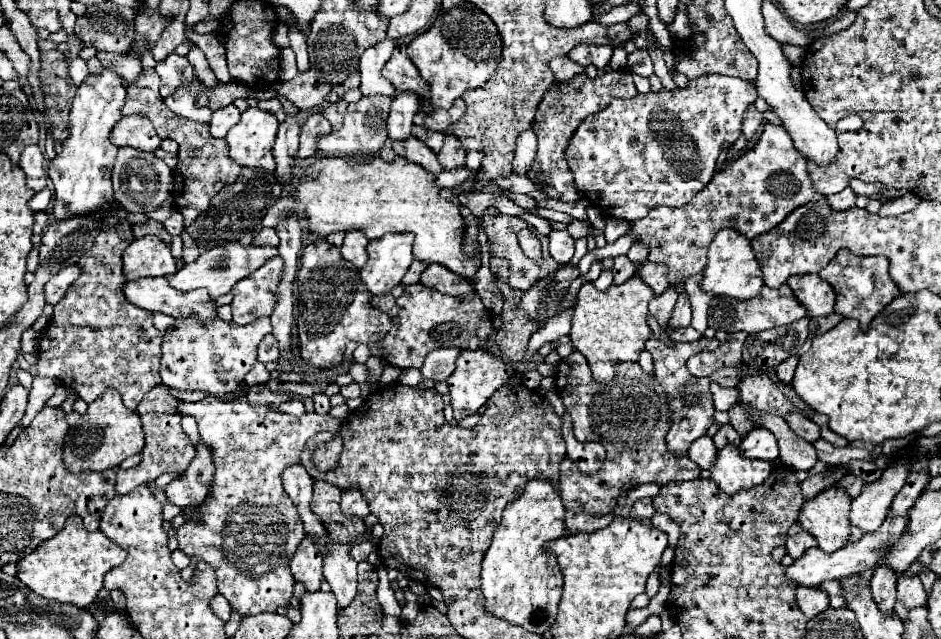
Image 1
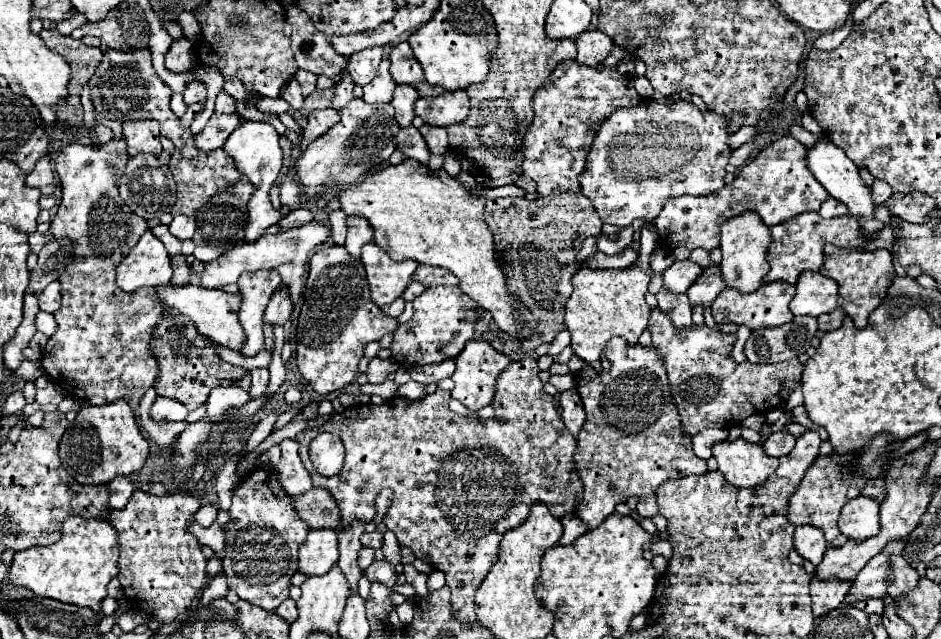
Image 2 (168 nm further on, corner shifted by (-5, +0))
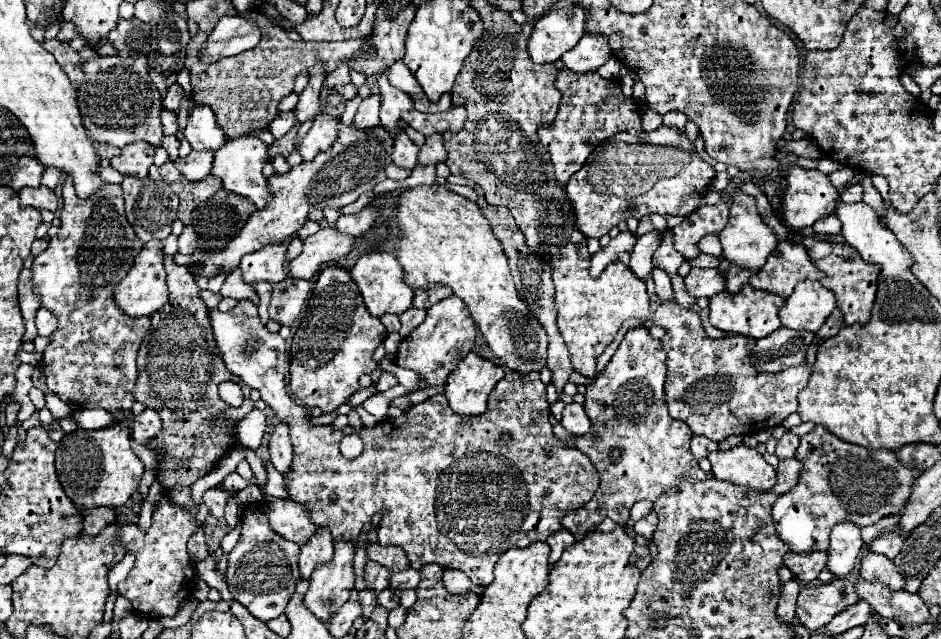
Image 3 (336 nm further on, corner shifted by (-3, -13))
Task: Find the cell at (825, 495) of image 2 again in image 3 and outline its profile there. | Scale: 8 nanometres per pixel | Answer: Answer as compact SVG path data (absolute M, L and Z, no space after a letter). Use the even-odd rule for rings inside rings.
M815 427L801 437L795 459L803 463L797 485L773 503L773 523L777 535L795 553L825 551L833 525L847 517L867 517L867 525L877 523L885 515L901 515L913 479L921 475L921 467L905 467L895 459L891 449L867 449L845 443L825 427Z

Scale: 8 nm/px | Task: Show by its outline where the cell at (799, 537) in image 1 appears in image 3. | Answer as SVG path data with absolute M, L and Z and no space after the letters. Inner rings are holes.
M787 551L783 565L789 567L789 571L793 573L793 577L797 581L813 581L817 579L819 571L825 567L827 561L827 551L813 551L813 553L793 553Z

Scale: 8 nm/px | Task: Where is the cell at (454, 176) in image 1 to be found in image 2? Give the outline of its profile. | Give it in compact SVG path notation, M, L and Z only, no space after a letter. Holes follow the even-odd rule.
M447 152L447 154L445 154L443 170L445 170L449 176L453 176L453 178L457 178L457 176L459 176L459 172L461 172L461 164L459 164L459 160L455 158L455 154L453 154L453 152Z

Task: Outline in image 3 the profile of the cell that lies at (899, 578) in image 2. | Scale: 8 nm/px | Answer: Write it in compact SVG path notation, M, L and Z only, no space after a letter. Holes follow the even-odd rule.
M865 553L859 565L859 573L865 581L879 581L885 583L889 589L899 591L905 585L903 575L897 571L897 567L893 565L891 559L887 559L885 555L877 555L877 553Z

